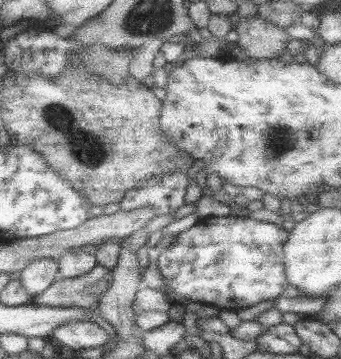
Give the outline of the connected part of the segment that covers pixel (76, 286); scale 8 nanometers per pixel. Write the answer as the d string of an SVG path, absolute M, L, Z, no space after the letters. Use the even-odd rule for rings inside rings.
M95 265L85 275L73 279L58 278L41 295L27 300L27 304L95 310L97 299L90 293L90 287L107 272L104 267Z

